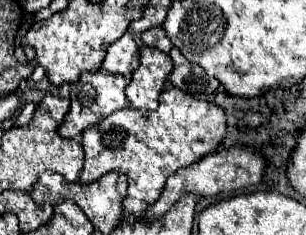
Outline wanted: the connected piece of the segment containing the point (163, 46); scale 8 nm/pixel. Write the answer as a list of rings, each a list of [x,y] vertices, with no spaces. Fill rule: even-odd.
[[[150,29],[148,33],[144,33],[144,37],[148,39],[148,37],[154,37],[156,35],[156,39],[152,41],[152,45],[154,47],[158,47],[160,51],[164,51],[164,53],[170,53],[170,49],[172,49],[172,43],[170,43],[170,39],[166,37],[166,33],[162,31],[162,29]]]

